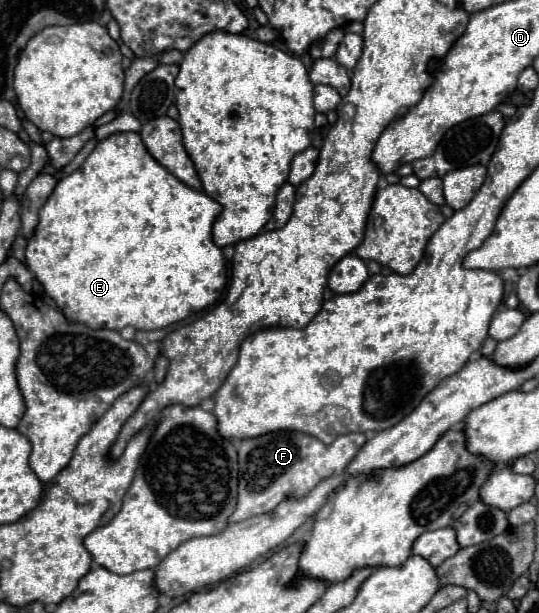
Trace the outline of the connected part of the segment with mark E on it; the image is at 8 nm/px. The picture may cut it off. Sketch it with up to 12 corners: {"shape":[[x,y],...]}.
{"shape":[[138,132],[40,208],[26,262],[72,322],[212,306],[222,206]]}

